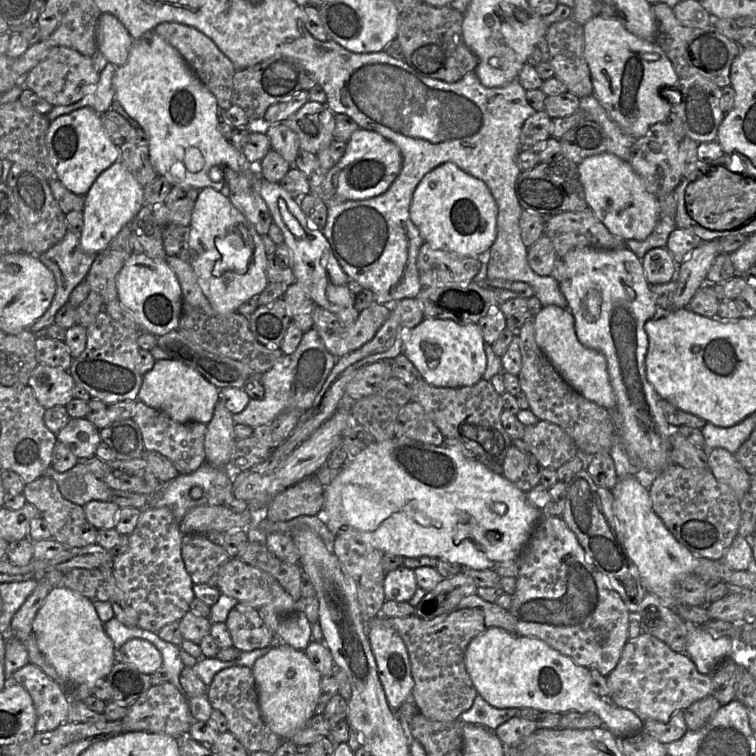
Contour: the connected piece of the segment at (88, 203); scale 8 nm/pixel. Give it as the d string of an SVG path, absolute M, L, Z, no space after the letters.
M121 161L112 164L97 177L85 195L81 249L89 254L101 252L127 223L132 222L143 205L143 187Z

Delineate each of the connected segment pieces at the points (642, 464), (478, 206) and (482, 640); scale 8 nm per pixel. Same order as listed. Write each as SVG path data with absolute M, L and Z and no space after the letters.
M584 247L570 250L562 258L558 258L551 275L559 282L560 290L567 300L567 309L573 315L579 342L587 348L601 352L606 358L610 383L616 396L615 409L621 417L621 437L634 465L634 471L645 470L657 475L671 463L669 456L674 428L666 420L660 406L662 398L646 375L645 360L649 342L644 325L654 317L657 306L642 260L627 247L613 250Z
M452 162L428 172L417 185L410 204L410 219L424 242L436 249L477 259L496 239L497 215L498 207L487 185Z
M491 627L471 640L464 653L464 663L466 670L477 690L477 693L481 695L486 702L488 702L491 706L495 708L533 708L540 712L547 711L557 713L593 712L601 718L603 726L610 730L618 739L636 734L643 730L644 722L633 711L621 708L617 706L615 703L613 703L610 697L600 697L592 691L591 675L590 670L588 668L576 664L571 658L561 654L560 652L553 649L552 647L547 645L542 640L539 640L538 638L522 636L518 633L511 633L500 627Z

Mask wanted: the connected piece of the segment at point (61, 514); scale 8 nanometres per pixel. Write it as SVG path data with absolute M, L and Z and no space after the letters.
M43 475L25 485L23 494L27 503L36 507L40 517L47 522L52 539L61 543L66 549L83 548L97 543L98 529L88 522L82 506L70 502L62 496L53 477Z

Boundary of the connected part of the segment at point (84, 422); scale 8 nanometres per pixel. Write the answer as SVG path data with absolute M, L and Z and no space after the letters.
M85 417L71 418L55 435L57 441L65 444L79 460L94 457L102 441L99 430Z

